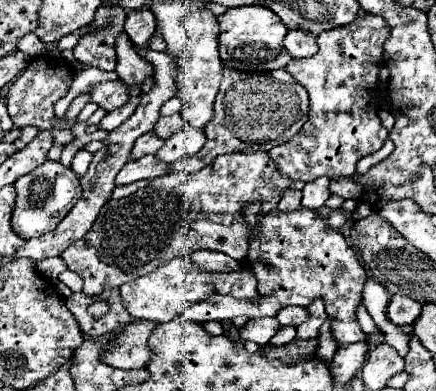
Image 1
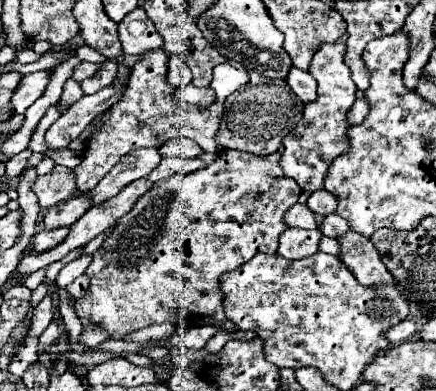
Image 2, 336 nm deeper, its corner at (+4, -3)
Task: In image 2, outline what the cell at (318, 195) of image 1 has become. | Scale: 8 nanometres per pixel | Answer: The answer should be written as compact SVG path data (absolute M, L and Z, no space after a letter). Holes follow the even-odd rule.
M320 189L320 191L314 191L314 193L310 195L308 207L310 207L310 211L314 211L316 215L326 217L326 215L330 215L330 213L336 213L338 201L336 201L334 195L330 195L330 193L326 193L324 189Z

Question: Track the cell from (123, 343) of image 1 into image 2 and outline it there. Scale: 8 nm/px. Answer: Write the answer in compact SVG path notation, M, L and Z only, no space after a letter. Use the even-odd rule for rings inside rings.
M222 151L218 163L210 163L210 167L202 171L156 181L154 187L138 199L134 209L118 221L114 233L94 253L86 269L90 287L76 303L80 321L84 325L92 323L104 327L112 339L122 339L128 331L152 323L174 323L176 327L214 325L228 333L238 331L224 313L220 275L244 265L256 253L276 253L278 237L288 229L284 213L298 203L300 193L302 189L298 183L284 175L280 153L258 157L244 151Z

